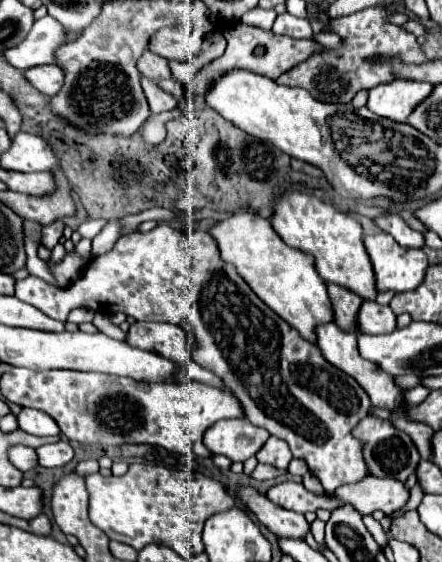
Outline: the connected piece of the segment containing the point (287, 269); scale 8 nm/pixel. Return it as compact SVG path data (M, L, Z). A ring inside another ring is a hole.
M241 209L237 215L217 223L211 227L209 235L217 239L221 257L237 267L239 275L249 283L253 293L293 329L297 329L303 339L315 343L315 329L333 321L333 305L329 301L325 281L317 275L313 257L285 245L271 223L257 217L251 209Z

